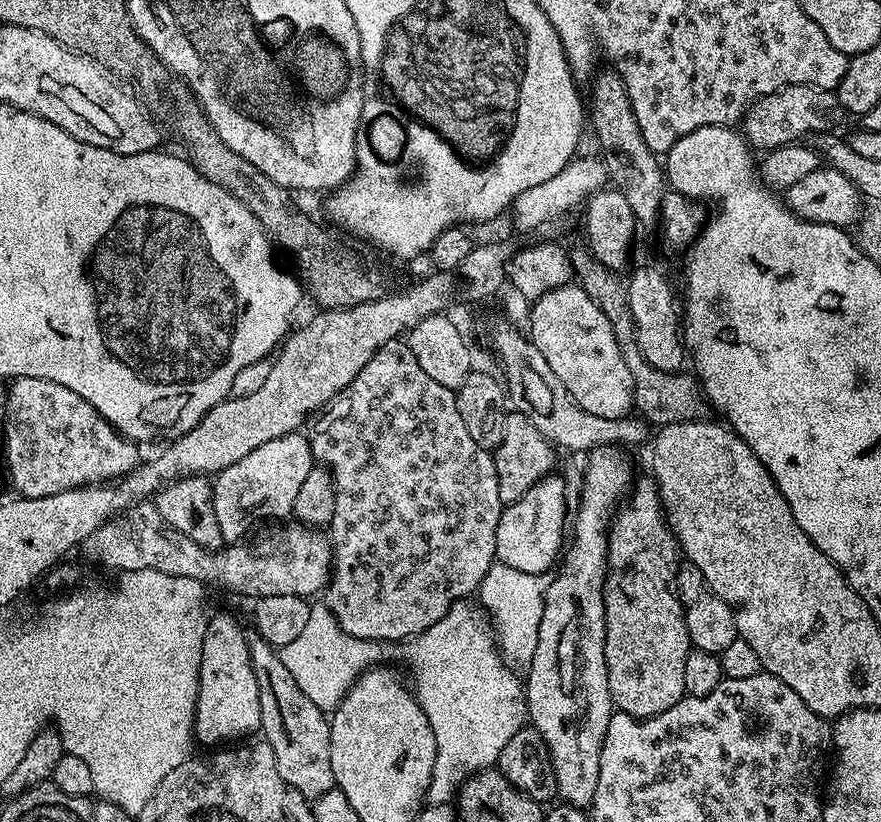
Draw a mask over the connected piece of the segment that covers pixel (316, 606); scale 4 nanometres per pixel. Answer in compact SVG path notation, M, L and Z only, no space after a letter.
M468 598L455 600L450 610L446 610L446 614L438 618L438 622L434 622L434 626L399 642L354 638L346 634L342 626L338 626L327 604L316 602L312 604L310 619L302 629L302 634L298 634L294 642L286 642L286 646L279 649L279 653L286 670L290 670L294 682L298 682L302 689L302 694L306 694L306 698L310 698L314 706L325 710L334 710L339 706L356 679L370 668L385 662L396 662L392 660L401 660L412 671L410 687L418 706L422 706L422 714L426 714L430 722L430 730L434 730L436 743L434 774L426 797L428 804L452 804L457 799L460 785L475 772L491 769L498 754L502 754L502 749L506 747L506 742L510 742L510 738L514 738L514 734L518 734L518 730L522 730L529 723L525 685L521 677L519 680L512 673L515 671L506 663L496 643L496 634L487 612L479 603Z

